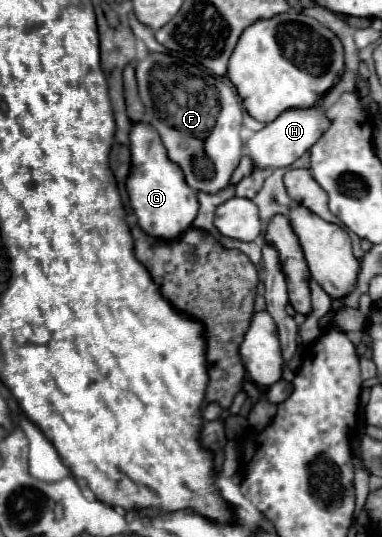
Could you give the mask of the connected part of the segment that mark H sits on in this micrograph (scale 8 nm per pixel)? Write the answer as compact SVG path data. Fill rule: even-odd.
M322 100L310 108L290 108L284 110L274 122L266 124L260 132L256 132L246 142L246 150L254 160L256 168L284 168L290 166L294 160L298 160L302 154L306 154L328 128L330 118L322 108Z

